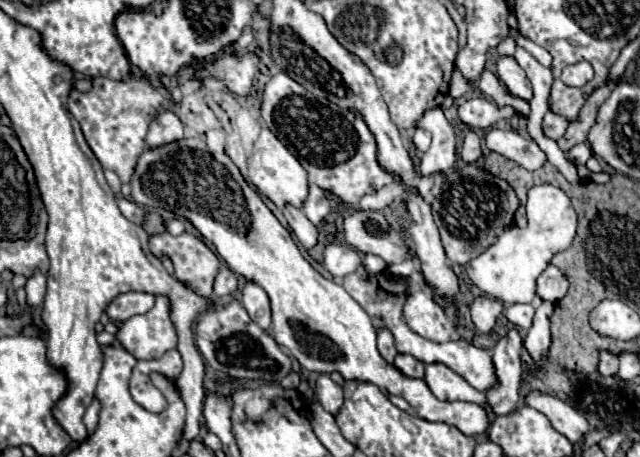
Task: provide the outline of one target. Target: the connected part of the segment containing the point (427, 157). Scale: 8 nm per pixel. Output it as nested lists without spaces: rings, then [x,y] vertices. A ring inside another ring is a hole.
[[[436,107],[426,111],[418,127],[432,133],[432,145],[420,161],[420,173],[430,175],[434,171],[448,171],[456,163],[456,135],[442,109]]]

